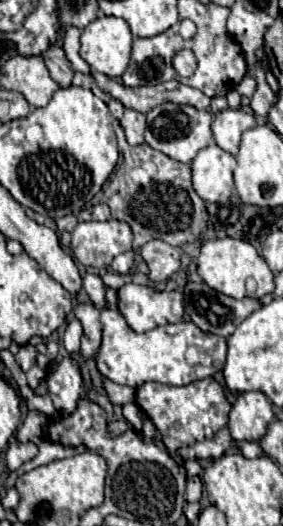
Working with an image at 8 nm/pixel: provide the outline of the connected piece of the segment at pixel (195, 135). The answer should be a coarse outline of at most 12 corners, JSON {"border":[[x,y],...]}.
{"border":[[166,102],[148,116],[146,144],[190,164],[214,142],[212,116]]}

